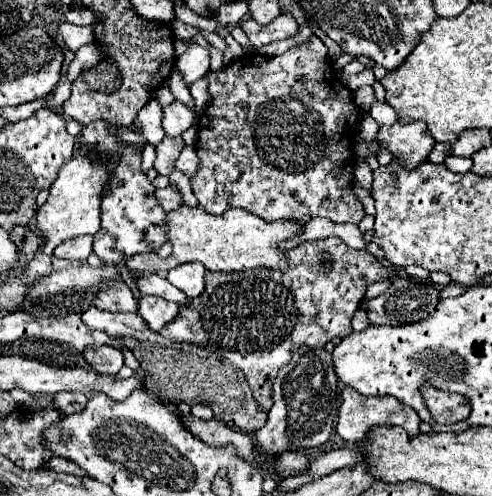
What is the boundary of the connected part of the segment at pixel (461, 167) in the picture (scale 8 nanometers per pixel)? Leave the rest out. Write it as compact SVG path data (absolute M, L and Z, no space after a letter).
M447 156L445 166L453 172L469 172L469 158L457 158L457 156Z

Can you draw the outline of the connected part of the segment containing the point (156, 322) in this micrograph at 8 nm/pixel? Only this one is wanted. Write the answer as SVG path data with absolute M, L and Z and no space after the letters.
M143 296L139 306L139 314L145 318L145 322L149 324L151 330L159 332L161 328L165 328L169 322L173 322L179 314L179 306L165 300L165 298L157 298L157 296Z

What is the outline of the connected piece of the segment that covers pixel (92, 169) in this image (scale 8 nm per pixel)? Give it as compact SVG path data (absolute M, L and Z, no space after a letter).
M81 148L75 150L75 156L59 170L57 180L51 186L51 194L47 198L47 202L39 208L37 216L35 216L35 226L39 236L45 240L43 252L45 254L53 254L53 250L73 238L73 236L81 236L81 234L95 234L99 230L99 208L101 208L101 190L105 190L105 166L93 166L93 162L89 162L89 158L85 158L85 154L81 154Z

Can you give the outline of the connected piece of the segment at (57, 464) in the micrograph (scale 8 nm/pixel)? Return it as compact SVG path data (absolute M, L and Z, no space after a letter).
M52 457L51 460L44 464L44 468L52 469L59 473L73 474L79 477L88 476L87 472L81 470L74 462L58 457Z

